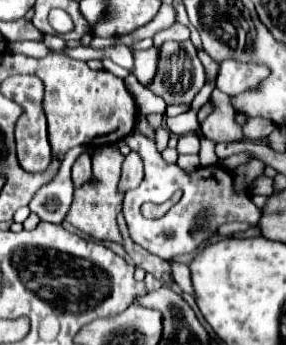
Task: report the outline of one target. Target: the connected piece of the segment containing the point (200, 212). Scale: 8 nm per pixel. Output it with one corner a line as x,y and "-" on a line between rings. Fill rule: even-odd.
134,130
130,136
124,138
124,142
130,146
130,150
140,154
146,174
144,174
142,184
136,190
126,192
124,202
122,202
122,214
126,218
130,238
142,248
146,248
150,254
156,254
164,260
172,260
180,254
188,254
196,250
210,234
214,236
220,224
238,220
238,222
248,222
254,226
260,220
260,208
252,204
248,194
234,192
232,174
226,172
224,168
218,168
218,166
196,168
194,172
186,174
176,164
166,164
164,158
156,152
156,148
150,146
150,138
142,134
140,130
-
160,184
174,184
184,192
184,196
176,206
170,208
170,212
164,218
146,220
140,216
140,206
144,202
150,202
152,190
160,192

